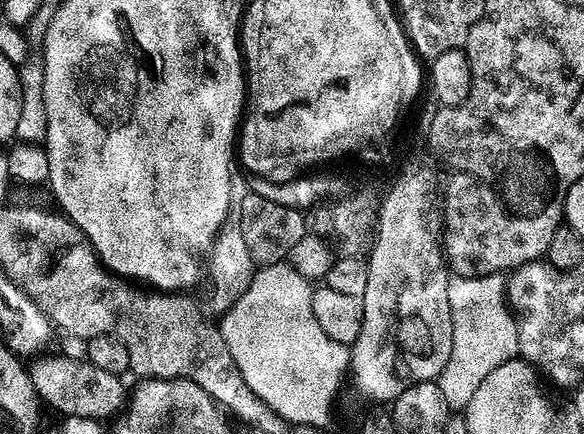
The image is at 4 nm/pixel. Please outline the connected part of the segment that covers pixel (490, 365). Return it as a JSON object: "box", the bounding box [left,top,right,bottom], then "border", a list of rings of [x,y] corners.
{"box":[439,274,519,412],"border":[[[491,274],[477,278],[449,277],[450,316],[452,317],[452,347],[450,360],[442,368],[439,384],[442,396],[446,396],[449,411],[462,412],[470,404],[470,396],[478,384],[486,380],[502,364],[513,361],[519,355],[516,318],[506,297],[504,274]]]}

